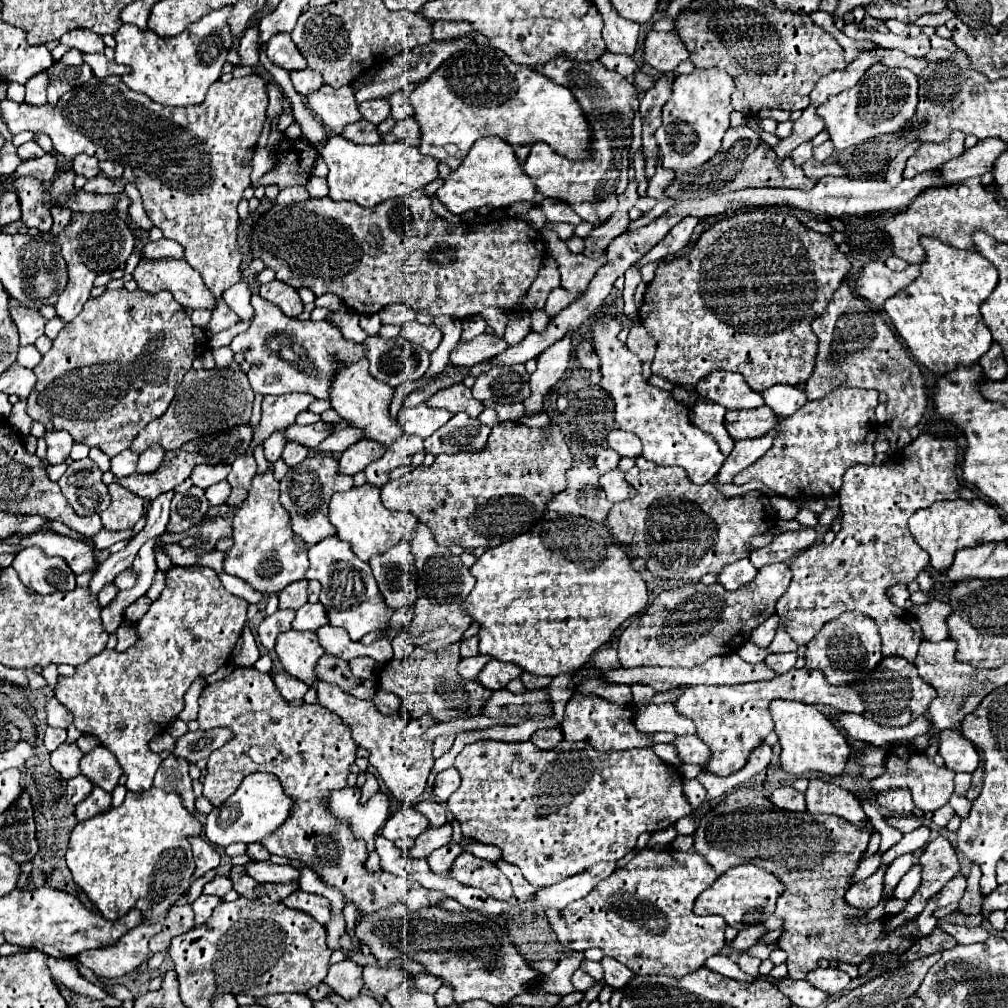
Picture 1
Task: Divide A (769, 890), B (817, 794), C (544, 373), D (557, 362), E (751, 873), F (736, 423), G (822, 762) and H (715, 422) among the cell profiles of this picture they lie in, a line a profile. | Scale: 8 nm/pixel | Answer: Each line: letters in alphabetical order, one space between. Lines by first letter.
A E
B
C D
F
G
H

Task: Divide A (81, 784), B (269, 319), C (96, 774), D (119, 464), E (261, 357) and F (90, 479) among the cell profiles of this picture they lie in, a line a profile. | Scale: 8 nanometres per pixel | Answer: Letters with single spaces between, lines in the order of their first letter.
A
B E
C
D
F

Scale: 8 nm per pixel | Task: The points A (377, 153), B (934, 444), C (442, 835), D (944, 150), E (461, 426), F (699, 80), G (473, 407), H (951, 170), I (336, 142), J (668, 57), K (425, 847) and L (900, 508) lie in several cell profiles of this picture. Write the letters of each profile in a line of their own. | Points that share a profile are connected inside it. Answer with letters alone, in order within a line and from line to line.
A I
B L
C K
D
E
F
G
H
J

